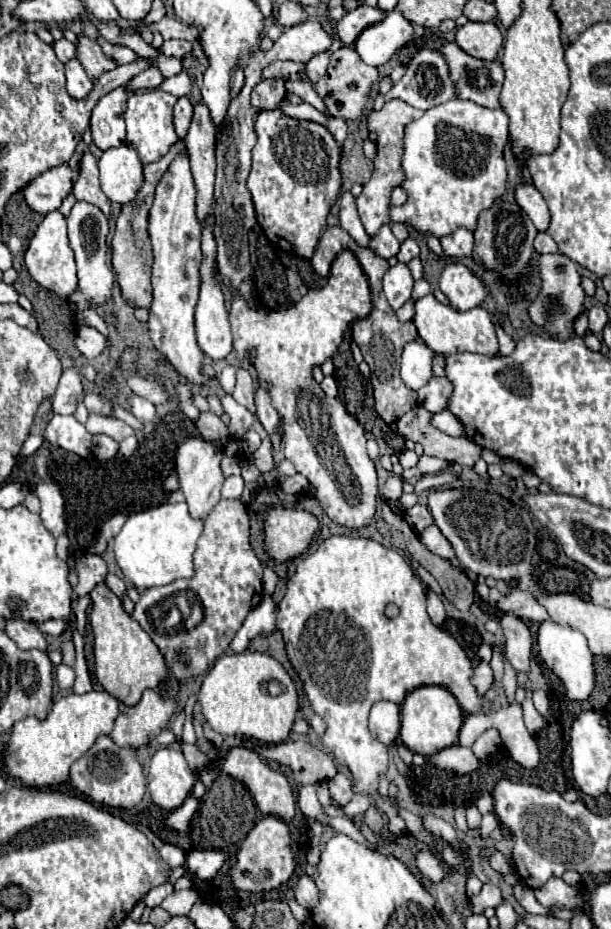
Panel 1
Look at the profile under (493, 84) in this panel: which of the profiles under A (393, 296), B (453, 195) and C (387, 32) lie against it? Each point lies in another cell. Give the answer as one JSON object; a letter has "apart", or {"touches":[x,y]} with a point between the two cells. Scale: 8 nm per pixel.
{"A":"apart","B":{"touches":[479,104]},"C":"apart"}

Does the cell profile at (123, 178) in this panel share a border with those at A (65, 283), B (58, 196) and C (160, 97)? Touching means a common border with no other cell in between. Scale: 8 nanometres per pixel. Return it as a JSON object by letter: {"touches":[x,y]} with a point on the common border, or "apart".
{"A":"apart","B":"apart","C":{"touches":[137,152]}}

